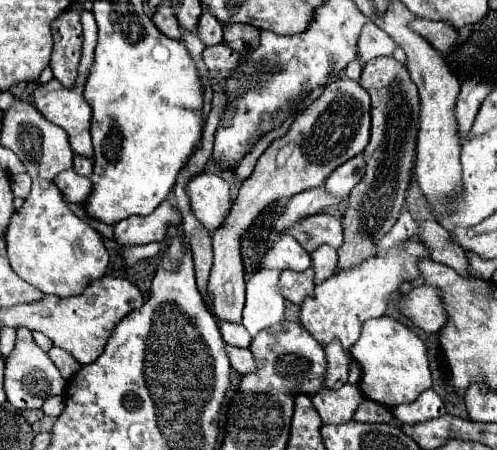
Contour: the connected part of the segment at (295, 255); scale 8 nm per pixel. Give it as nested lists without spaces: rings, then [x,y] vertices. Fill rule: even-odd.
[[[283,234],[257,262],[257,270],[261,268],[277,268],[277,270],[307,270],[311,266],[311,256],[303,250],[293,236]]]

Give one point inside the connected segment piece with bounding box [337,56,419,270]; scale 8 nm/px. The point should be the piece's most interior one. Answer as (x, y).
(375, 204)

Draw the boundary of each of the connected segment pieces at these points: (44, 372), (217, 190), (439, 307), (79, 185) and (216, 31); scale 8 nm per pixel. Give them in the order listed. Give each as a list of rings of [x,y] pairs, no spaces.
[[[27,328],[17,330],[17,342],[13,352],[5,358],[5,394],[15,408],[41,408],[43,402],[51,396],[65,392],[67,382],[59,374],[57,366],[49,356],[33,342],[33,336]]]
[[[199,174],[187,184],[191,208],[195,218],[209,230],[215,232],[225,224],[233,206],[229,184],[213,174]]]
[[[423,284],[423,286],[415,286],[415,288],[409,292],[409,296],[405,296],[405,298],[399,300],[399,310],[401,310],[407,318],[411,318],[415,326],[419,326],[419,328],[425,330],[425,332],[437,334],[437,332],[443,328],[443,324],[447,322],[447,310],[443,308],[443,296],[441,296],[441,292],[437,290],[437,286],[425,286],[425,284]]]
[[[63,170],[55,176],[55,186],[61,190],[65,200],[75,204],[85,204],[93,192],[93,182],[85,176],[75,174],[73,170]]]
[[[207,6],[203,8],[203,14],[201,14],[201,18],[199,18],[197,32],[199,32],[199,38],[203,40],[205,46],[213,46],[213,44],[223,42],[223,24],[219,24],[219,22],[211,16],[211,10],[209,10]]]

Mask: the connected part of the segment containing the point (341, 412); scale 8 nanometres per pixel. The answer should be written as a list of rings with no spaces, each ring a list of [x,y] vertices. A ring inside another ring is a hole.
[[[345,382],[337,390],[319,390],[311,400],[323,424],[341,424],[353,418],[353,412],[357,410],[359,402],[363,402],[363,394],[357,384]]]

